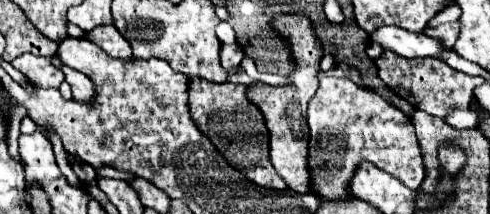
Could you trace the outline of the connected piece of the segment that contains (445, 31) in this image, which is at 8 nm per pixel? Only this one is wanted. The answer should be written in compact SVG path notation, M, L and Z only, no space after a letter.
M455 21L455 23L443 23L439 29L427 29L425 35L437 37L437 39L441 39L447 47L453 47L455 41L457 41L457 35L459 35L459 21Z

